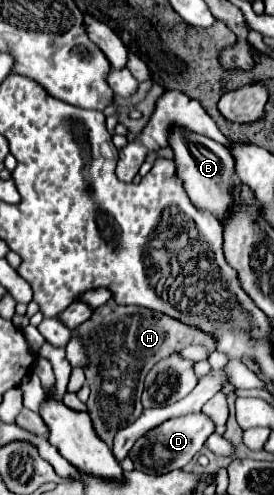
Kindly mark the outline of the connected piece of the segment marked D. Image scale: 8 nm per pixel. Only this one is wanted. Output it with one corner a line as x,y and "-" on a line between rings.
189,413
183,417
173,417
161,423
159,427
145,433
129,451
129,459
135,463
135,469
145,473
167,473
173,469
183,469
205,445
209,435
215,431
215,423
203,413

